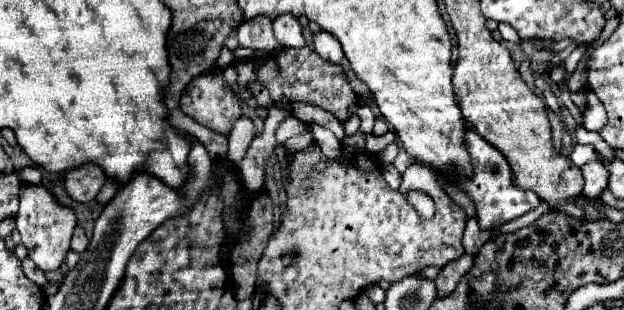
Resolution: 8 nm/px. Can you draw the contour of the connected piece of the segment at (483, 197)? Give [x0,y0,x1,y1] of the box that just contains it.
[460,129,540,229]

